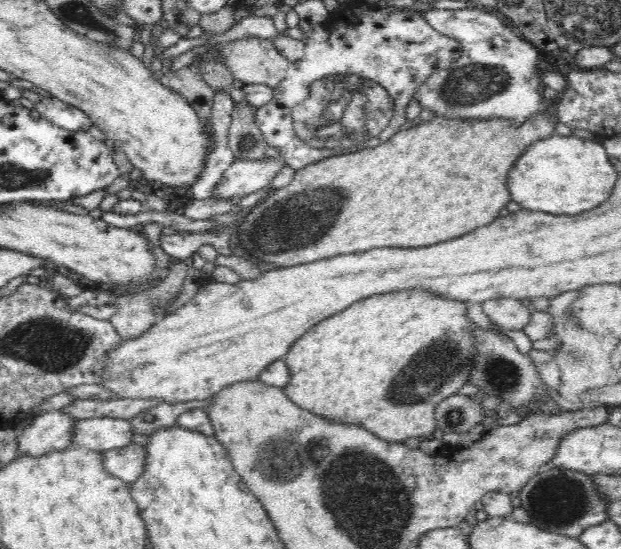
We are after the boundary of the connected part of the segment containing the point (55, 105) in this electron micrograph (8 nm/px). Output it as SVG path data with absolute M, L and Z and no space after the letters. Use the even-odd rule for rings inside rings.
M41 97L34 108L42 117L51 121L51 124L69 131L87 131L91 128L91 119L81 109L62 100L51 97Z

